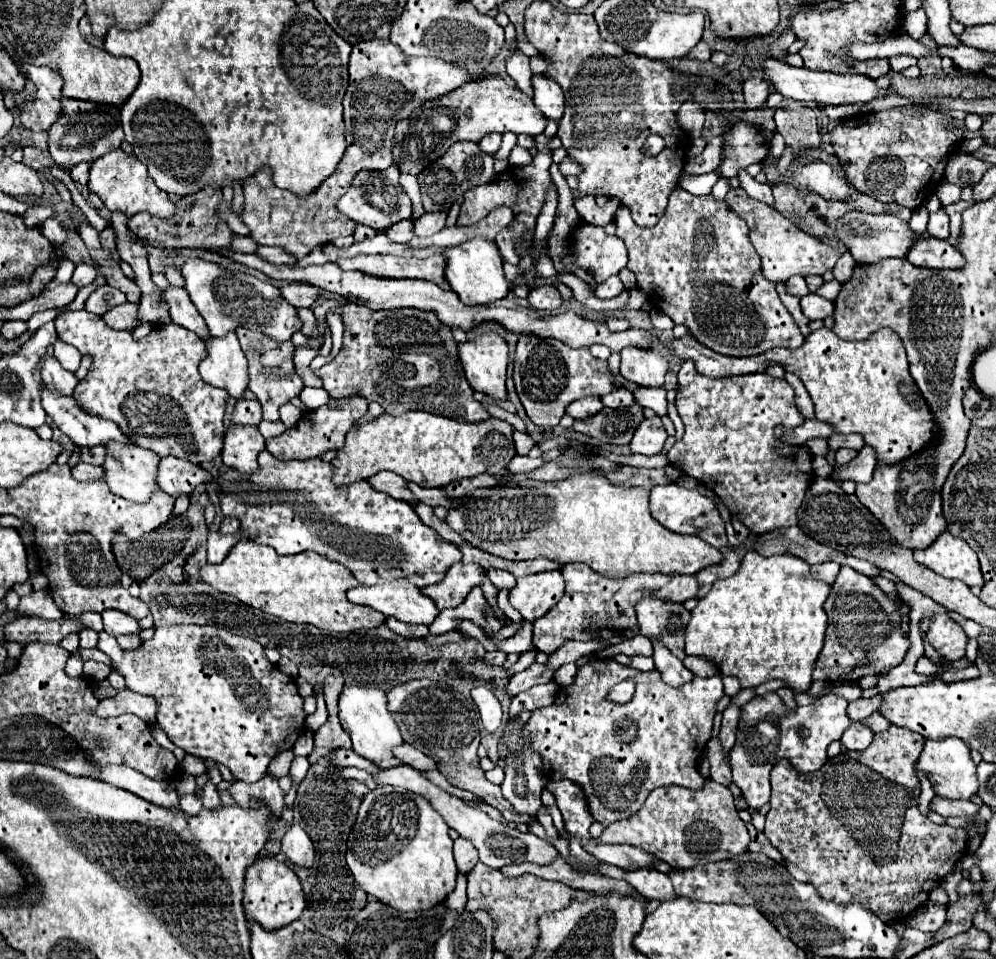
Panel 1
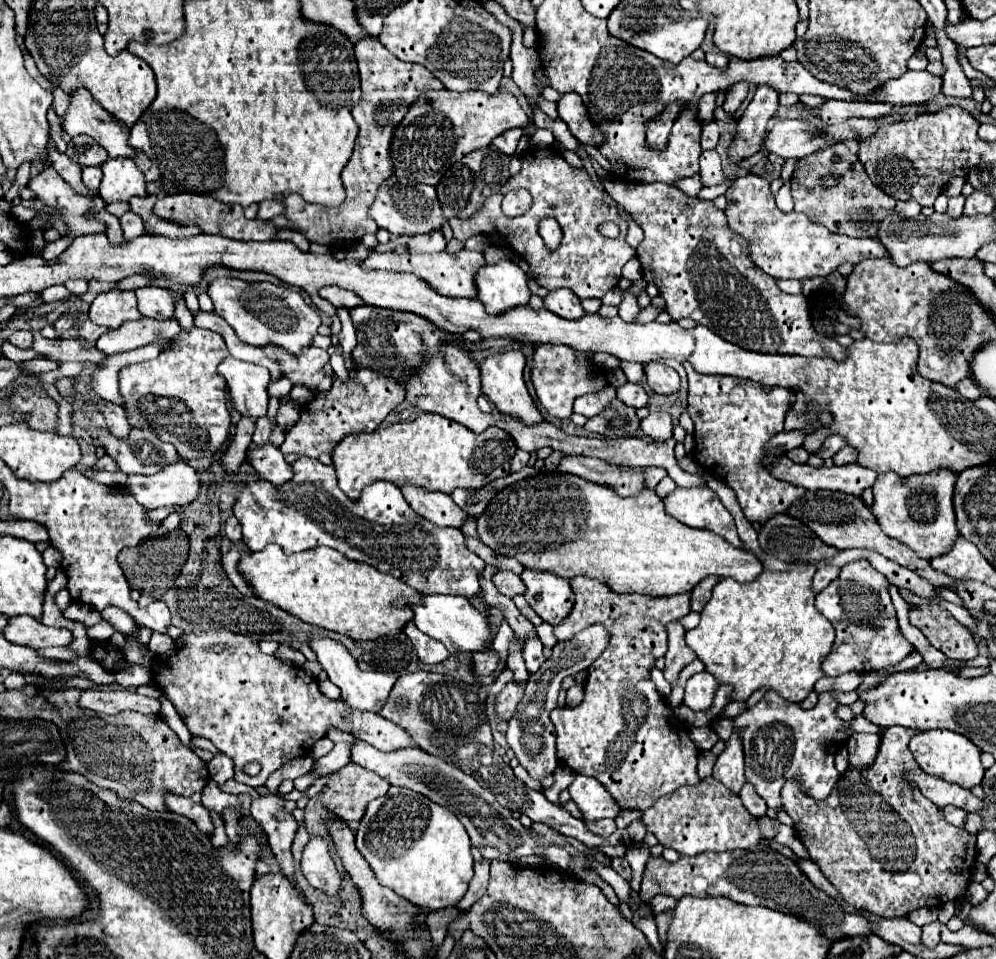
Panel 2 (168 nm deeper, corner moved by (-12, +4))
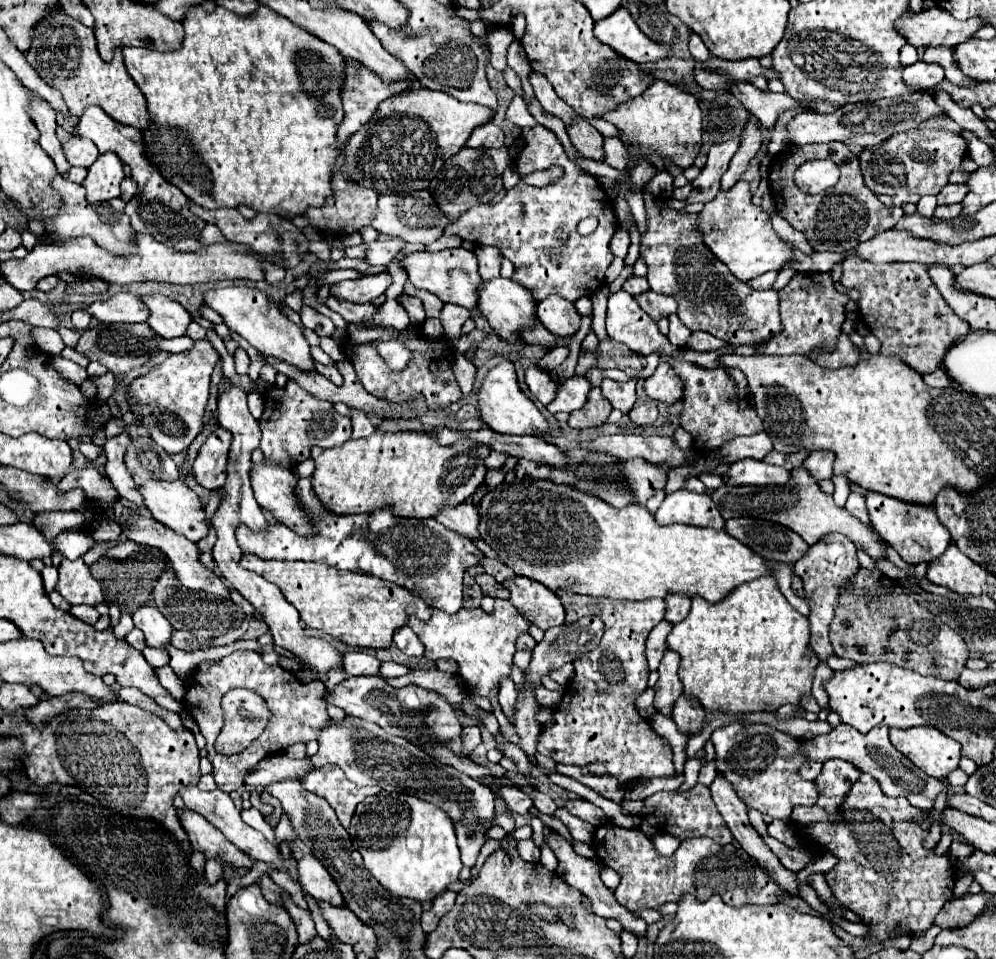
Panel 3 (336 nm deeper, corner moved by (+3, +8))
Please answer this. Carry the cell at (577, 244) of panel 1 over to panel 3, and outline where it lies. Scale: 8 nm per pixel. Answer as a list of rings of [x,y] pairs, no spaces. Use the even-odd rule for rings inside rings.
[[[542,125],[526,127],[522,129],[522,139],[526,145],[516,159],[520,179],[532,171],[550,169],[552,165],[564,169],[562,179],[542,189],[518,183],[500,203],[472,207],[460,215],[458,221],[446,227],[446,235],[458,235],[476,245],[498,247],[500,253],[514,263],[512,279],[530,289],[536,301],[550,295],[560,295],[562,299],[574,303],[604,285],[604,271],[614,259],[610,253],[610,239],[618,229],[618,219],[614,217],[612,201],[608,193],[604,193],[600,181],[588,173],[582,173],[580,167],[568,159],[564,147],[550,129]],[[586,217],[596,217],[598,229],[582,237],[576,227]]]

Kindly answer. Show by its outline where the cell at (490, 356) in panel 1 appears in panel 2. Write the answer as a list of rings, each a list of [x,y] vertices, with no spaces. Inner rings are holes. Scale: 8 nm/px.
[[[519,349],[513,351],[501,351],[501,353],[491,353],[481,361],[481,391],[495,403],[495,407],[501,413],[507,415],[517,415],[523,419],[527,425],[543,421],[541,413],[537,411],[533,399],[527,393],[525,381],[523,381],[523,367],[525,367],[525,357]]]

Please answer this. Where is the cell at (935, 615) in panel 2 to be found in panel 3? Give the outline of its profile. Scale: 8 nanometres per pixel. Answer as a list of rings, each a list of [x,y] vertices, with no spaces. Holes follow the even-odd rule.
[[[862,567],[840,587],[834,619],[830,623],[830,641],[838,657],[846,657],[856,663],[888,661],[920,675],[946,681],[958,681],[968,659],[964,639],[944,625],[940,617],[918,605],[914,597],[906,595],[890,577]]]

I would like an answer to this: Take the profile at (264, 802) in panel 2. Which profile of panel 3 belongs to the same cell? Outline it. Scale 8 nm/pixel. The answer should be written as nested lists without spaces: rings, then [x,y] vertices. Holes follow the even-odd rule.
[[[286,893],[284,895],[284,903],[286,903],[286,911],[290,913],[294,925],[296,925],[296,931],[298,931],[298,941],[300,943],[310,943],[314,937],[316,937],[316,929],[314,929],[314,921],[310,917],[308,911],[296,907],[290,899],[290,895]]]

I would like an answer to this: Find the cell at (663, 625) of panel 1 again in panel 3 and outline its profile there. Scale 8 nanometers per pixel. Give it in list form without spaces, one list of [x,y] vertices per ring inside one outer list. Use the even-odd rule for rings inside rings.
[[[666,649],[662,663],[658,667],[660,679],[656,683],[656,697],[654,697],[654,707],[658,713],[670,717],[672,715],[672,707],[676,703],[676,699],[682,695],[682,683],[678,677],[678,655],[670,649]]]

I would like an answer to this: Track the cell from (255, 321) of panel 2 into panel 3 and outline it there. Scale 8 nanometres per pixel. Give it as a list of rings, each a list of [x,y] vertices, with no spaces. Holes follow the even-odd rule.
[[[224,287],[224,289],[212,289],[204,295],[204,301],[208,307],[218,311],[226,325],[240,333],[252,347],[256,347],[260,353],[274,357],[278,361],[284,361],[300,371],[314,371],[314,359],[310,355],[310,345],[302,335],[302,329],[294,325],[286,315],[280,313],[278,305],[272,303],[264,293],[250,287]]]

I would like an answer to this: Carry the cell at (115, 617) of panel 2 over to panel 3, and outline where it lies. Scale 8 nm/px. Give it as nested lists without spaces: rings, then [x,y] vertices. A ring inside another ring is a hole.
[[[74,605],[70,609],[70,615],[84,621],[84,623],[90,623],[90,625],[94,625],[98,621],[98,617],[100,617],[98,611],[92,605]]]

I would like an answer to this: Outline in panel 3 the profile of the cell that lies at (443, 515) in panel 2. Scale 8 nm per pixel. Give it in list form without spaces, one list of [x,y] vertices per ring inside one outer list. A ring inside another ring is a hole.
[[[460,503],[460,507],[446,507],[446,511],[442,511],[436,517],[436,521],[440,521],[450,531],[454,531],[470,541],[482,539],[478,533],[478,523],[480,523],[478,507],[472,503]]]

